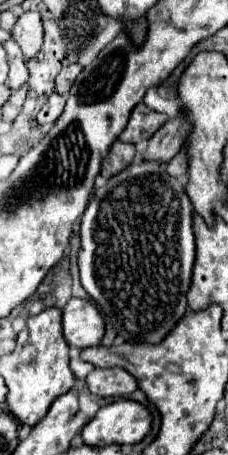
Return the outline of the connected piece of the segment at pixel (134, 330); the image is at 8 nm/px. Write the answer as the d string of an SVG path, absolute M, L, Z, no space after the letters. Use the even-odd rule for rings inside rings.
M136 160L106 186L98 188L82 216L78 268L84 290L90 300L110 316L110 322L124 342L158 344L188 312L188 290L192 284L192 270L196 260L196 244L192 232L194 208L178 178L170 176L164 164L150 160Z

